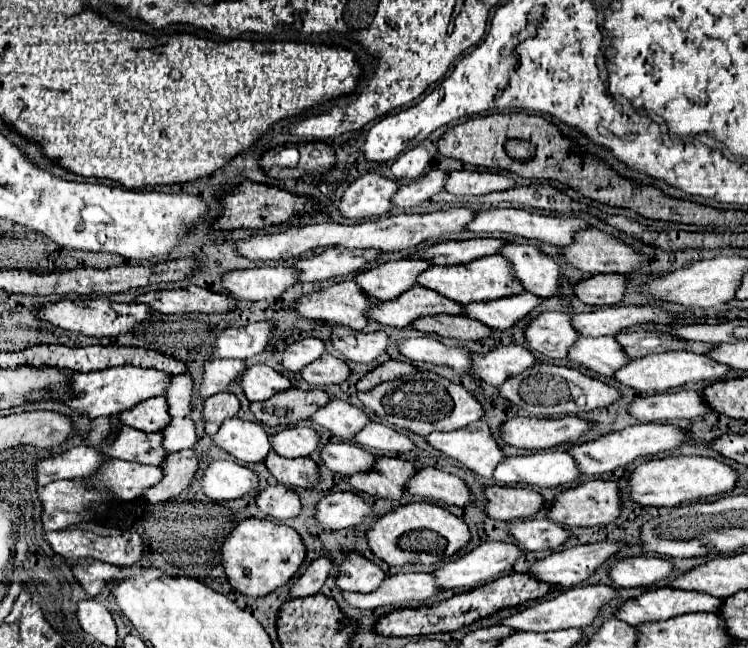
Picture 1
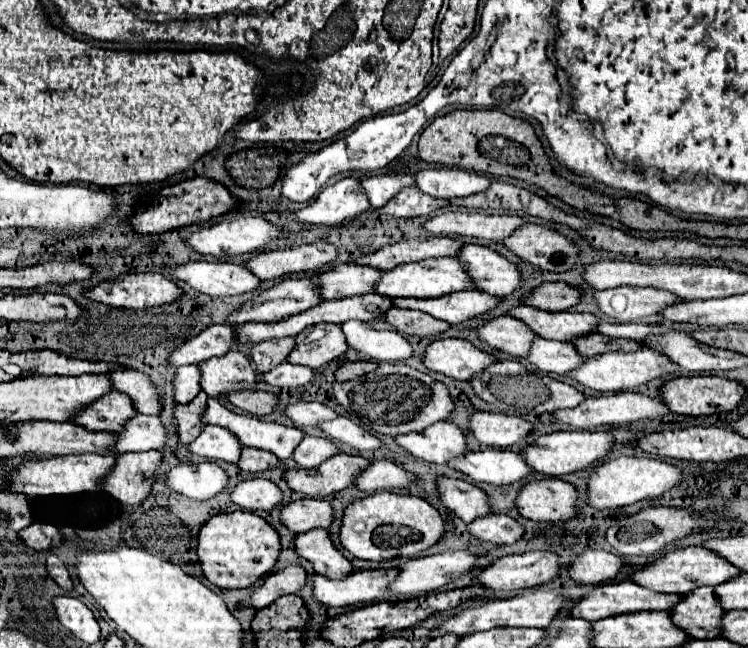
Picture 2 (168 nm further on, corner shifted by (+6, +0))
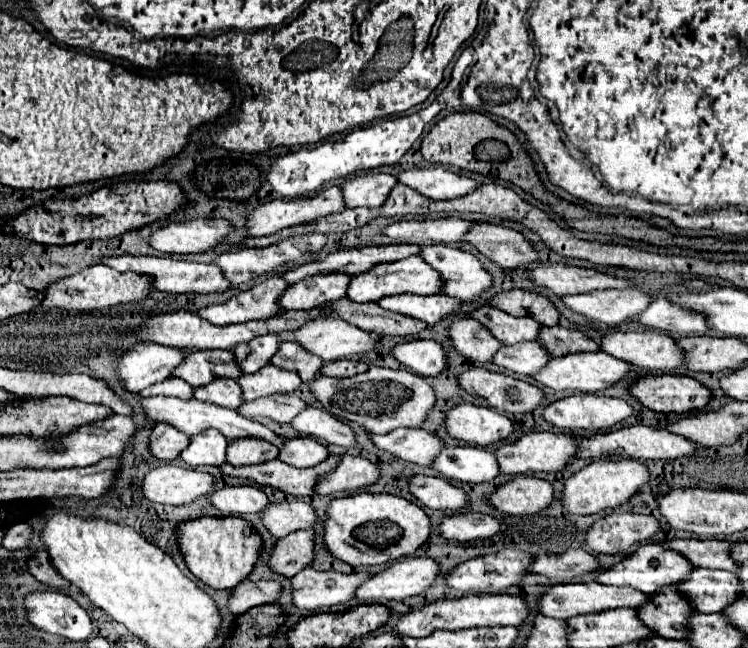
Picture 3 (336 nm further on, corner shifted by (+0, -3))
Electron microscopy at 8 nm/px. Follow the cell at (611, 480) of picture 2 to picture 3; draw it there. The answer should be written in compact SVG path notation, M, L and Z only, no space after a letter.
M597 459L567 479L565 489L563 489L563 507L569 513L577 513L577 515L603 513L607 509L615 509L615 507L627 503L649 481L651 481L651 471L641 461Z

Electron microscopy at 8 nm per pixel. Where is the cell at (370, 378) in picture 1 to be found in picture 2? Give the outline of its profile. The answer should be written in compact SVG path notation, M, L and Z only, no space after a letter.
M345 362L343 366L339 366L335 370L335 380L337 382L345 382L345 380L351 380L353 376L363 376L363 374L369 374L371 370L375 370L377 362Z

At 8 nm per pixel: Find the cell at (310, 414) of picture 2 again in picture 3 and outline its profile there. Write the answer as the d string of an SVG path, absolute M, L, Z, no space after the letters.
M271 395L271 397L243 403L239 407L239 413L245 417L261 415L261 417L269 417L277 423L291 423L305 407L307 407L307 403L303 403L295 395Z

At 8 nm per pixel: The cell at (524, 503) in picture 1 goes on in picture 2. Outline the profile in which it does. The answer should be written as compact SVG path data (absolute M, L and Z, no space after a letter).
M437 476L435 492L441 504L455 516L459 516L465 524L475 520L475 516L485 516L487 512L491 512L487 494L465 480Z

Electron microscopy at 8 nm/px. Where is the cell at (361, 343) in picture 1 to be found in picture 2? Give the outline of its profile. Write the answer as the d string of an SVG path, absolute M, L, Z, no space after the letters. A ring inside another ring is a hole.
M313 324L295 336L295 348L287 356L287 362L317 370L343 356L345 350L347 342L343 342L343 332L337 324ZM315 332L323 332L323 336L315 338Z

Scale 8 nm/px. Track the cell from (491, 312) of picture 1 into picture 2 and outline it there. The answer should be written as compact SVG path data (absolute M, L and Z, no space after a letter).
M459 290L451 292L447 296L431 298L431 300L419 300L419 298L393 298L391 304L395 308L407 308L407 310L421 310L429 316L435 316L437 320L445 320L449 324L459 324L467 318L479 316L499 304L499 298L487 296L485 292L475 290Z

